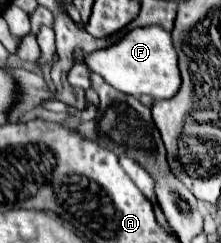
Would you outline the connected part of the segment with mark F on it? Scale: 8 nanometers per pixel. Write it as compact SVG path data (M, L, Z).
M158 25L132 29L128 35L124 35L122 41L116 45L94 51L92 55L84 57L84 63L98 75L106 79L114 89L140 97L140 95L152 95L154 99L170 99L178 93L182 79L178 69L178 55L172 45L172 37L166 29Z

